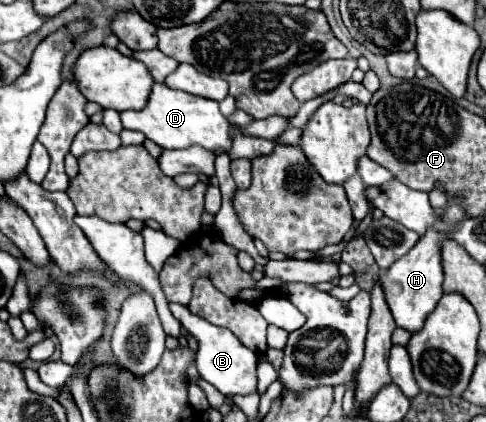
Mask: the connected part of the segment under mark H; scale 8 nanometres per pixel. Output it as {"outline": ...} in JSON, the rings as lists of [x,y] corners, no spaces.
{"outline":[[[429,228],[419,242],[409,250],[407,256],[399,258],[385,274],[381,276],[381,284],[385,290],[387,304],[391,308],[391,314],[395,318],[395,324],[399,328],[405,328],[409,332],[417,332],[423,328],[423,322],[429,312],[433,312],[435,304],[443,296],[443,262],[441,262],[441,246],[445,240],[449,240],[449,232]]]}

